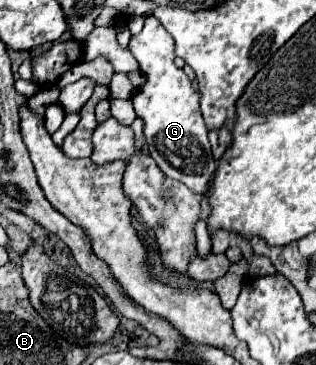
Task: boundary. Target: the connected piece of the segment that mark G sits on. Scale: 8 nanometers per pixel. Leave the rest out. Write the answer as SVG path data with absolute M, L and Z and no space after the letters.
M148 16L142 32L130 38L128 50L146 76L146 84L136 90L132 104L138 118L144 120L144 138L152 160L168 178L186 184L196 194L208 194L218 164L212 158L208 130L200 112L200 94L192 88L184 70L174 66L174 40L154 16Z

